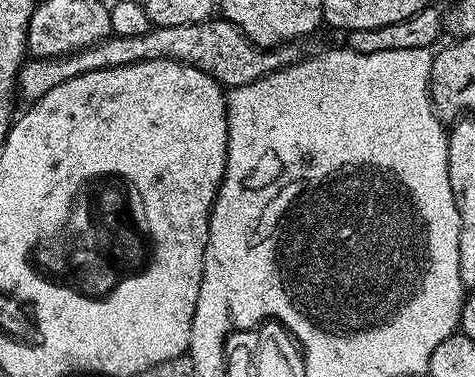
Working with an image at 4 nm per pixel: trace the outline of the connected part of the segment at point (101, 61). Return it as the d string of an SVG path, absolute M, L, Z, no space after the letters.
M210 18L203 22L195 22L191 26L162 28L150 26L147 34L135 36L110 34L97 44L80 48L78 52L68 52L65 56L38 56L26 59L21 66L21 73L17 76L17 91L20 99L36 102L43 98L43 94L55 90L55 86L71 82L71 78L79 78L95 70L118 68L144 60L178 60L203 70L226 89L238 88L269 76L272 72L278 72L281 68L296 64L299 53L293 48L296 47L261 48L258 44L252 44L243 34L243 30L239 30L231 21L224 18Z

